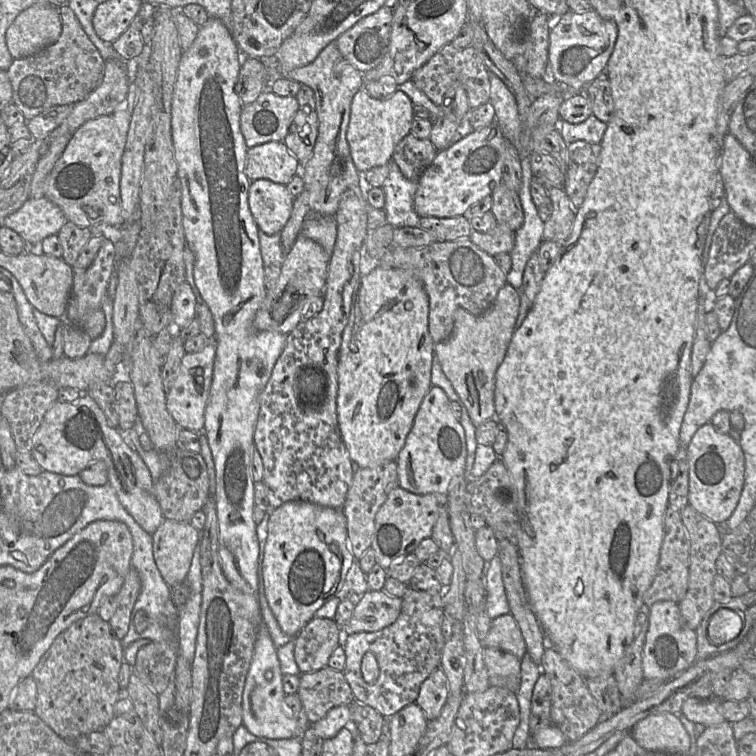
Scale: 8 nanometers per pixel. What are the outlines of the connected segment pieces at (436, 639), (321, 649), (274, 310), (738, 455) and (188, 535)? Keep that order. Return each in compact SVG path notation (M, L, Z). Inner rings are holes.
M411 587L402 597L401 613L393 624L376 632L348 635L343 645L346 655L343 673L355 701L371 706L388 718L408 704L415 703L421 684L441 666L446 643L441 630L444 615L442 593ZM366 652L372 652L379 664L379 677L374 683L367 683L361 673L361 661Z
M313 617L294 637L294 657L300 672L327 667L339 640L340 626L334 620Z
M300 234L288 251L276 284L266 292L254 318L254 326L261 331L274 331L284 335L302 322L302 313L307 304L323 294L330 257L314 240Z
M711 423L702 425L687 446L689 463L688 504L715 524L725 523L734 512L745 480L743 450L729 434L717 431Z
M165 519L152 534L156 566L171 588L185 581L200 539L201 531L190 522L169 519Z

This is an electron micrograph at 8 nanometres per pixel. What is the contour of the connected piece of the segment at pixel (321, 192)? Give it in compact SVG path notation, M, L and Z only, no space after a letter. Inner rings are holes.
M331 42L313 62L291 70L284 77L305 84L314 91L318 136L312 155L302 163L298 174L303 177L304 189L309 193L312 216L334 217L343 193L351 187L363 186L362 174L354 165L346 138L351 102L357 91L364 87L363 74L341 55L336 43Z

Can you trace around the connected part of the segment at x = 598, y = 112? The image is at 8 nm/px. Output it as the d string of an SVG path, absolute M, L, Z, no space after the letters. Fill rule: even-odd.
M605 71L600 73L592 82L577 94L585 96L591 105L593 115L606 124L614 112L614 100L611 86Z

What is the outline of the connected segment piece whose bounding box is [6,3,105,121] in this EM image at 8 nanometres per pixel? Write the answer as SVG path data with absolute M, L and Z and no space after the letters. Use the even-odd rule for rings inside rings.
M66 3L58 8L62 32L59 39L40 52L14 59L6 70L12 85L12 103L26 121L50 107L75 104L85 99L101 83L105 61L83 30L76 15Z

